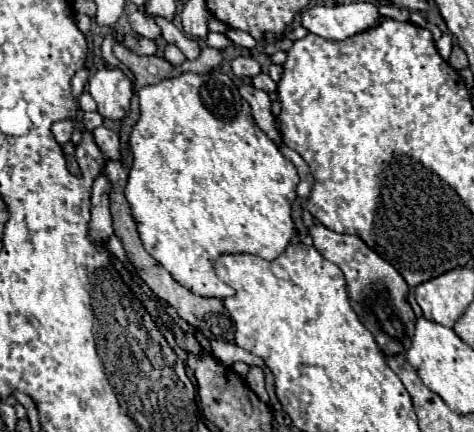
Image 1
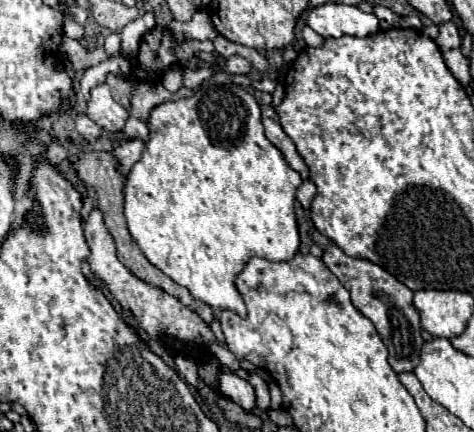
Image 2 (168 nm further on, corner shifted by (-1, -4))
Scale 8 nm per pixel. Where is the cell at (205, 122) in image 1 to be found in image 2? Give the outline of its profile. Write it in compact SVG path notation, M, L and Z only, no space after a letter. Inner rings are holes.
M227 82L227 84L209 84L205 88L199 88L193 96L189 98L181 98L181 100L167 100L159 106L155 106L151 110L149 116L149 138L145 142L145 150L143 156L137 164L133 164L127 180L125 180L125 218L127 218L127 226L129 232L133 236L133 240L139 244L141 252L147 256L147 260L157 266L163 274L167 274L173 282L177 282L179 286L185 286L193 298L209 304L215 310L233 310L237 312L241 318L247 316L245 304L241 294L235 288L235 276L243 270L245 262L251 256L259 256L265 260L273 260L273 262L283 262L283 260L291 260L295 256L295 252L299 250L299 232L297 232L297 222L295 222L295 212L293 212L293 204L295 204L295 192L301 186L301 176L285 162L283 154L265 138L263 134L263 124L261 124L261 110L259 104L255 102L255 98L245 92L241 86Z

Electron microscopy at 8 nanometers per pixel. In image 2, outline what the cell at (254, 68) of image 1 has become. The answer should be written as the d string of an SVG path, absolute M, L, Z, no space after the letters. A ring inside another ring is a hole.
M233 56L233 58L229 58L227 60L227 64L225 64L225 70L229 72L229 74L249 74L251 72L251 64L245 60L245 58L241 58L241 56Z

